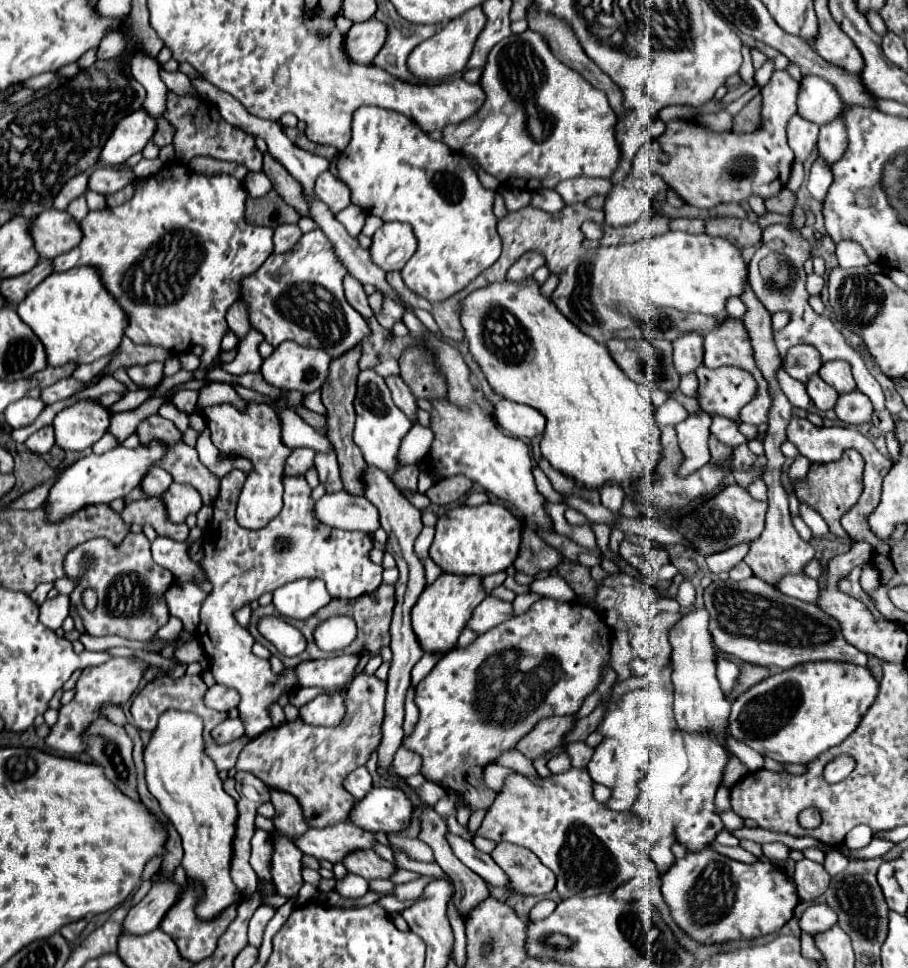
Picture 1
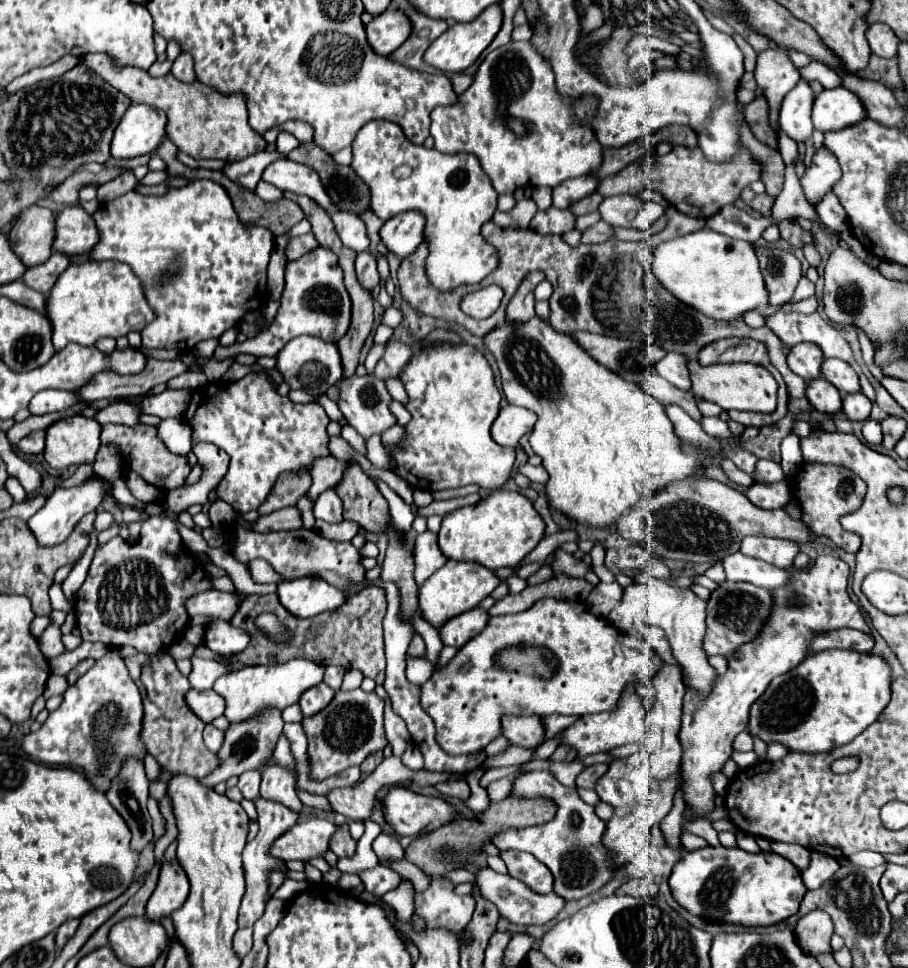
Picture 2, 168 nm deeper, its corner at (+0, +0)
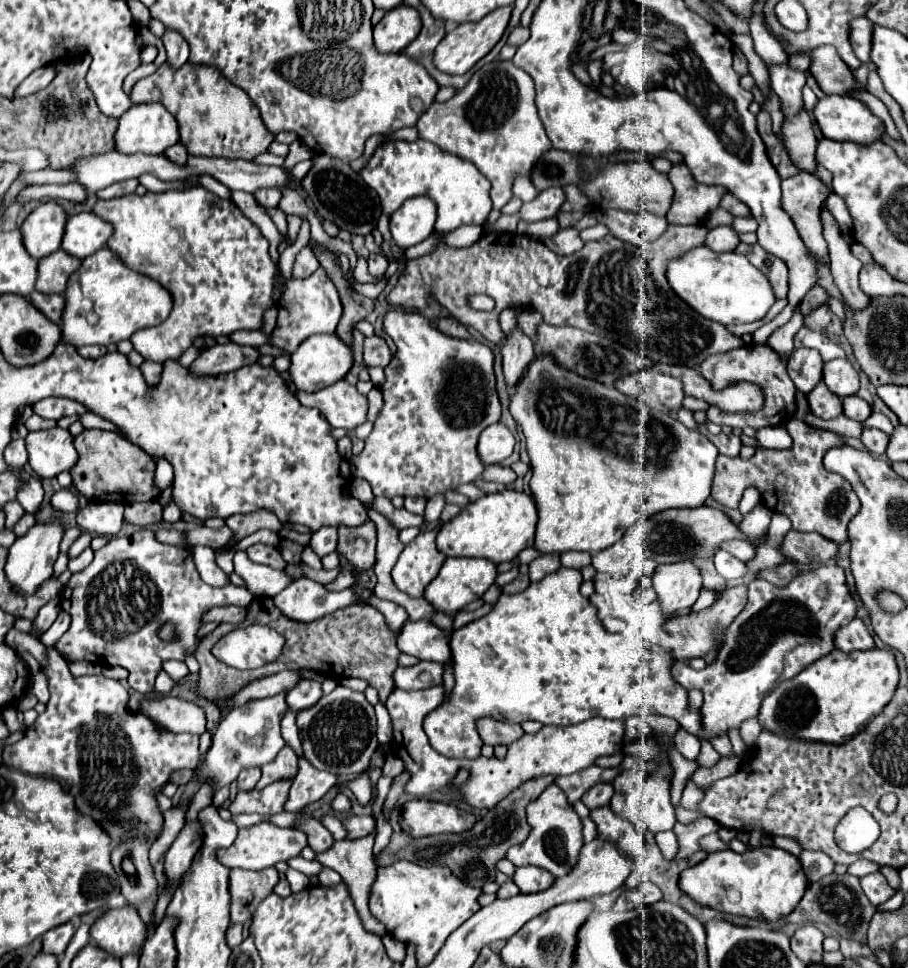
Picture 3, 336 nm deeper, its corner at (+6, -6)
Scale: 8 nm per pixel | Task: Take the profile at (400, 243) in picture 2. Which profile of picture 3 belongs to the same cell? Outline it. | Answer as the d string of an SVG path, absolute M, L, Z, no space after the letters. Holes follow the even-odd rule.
M421 196L407 200L389 222L391 236L399 248L409 248L423 242L433 232L435 224L435 204L433 200Z

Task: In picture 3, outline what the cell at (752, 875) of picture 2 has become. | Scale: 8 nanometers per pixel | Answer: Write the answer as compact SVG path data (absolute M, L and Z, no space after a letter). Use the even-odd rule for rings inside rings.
M763 846L747 850L745 854L733 850L713 852L693 868L681 872L679 888L701 906L735 916L777 922L789 916L799 904L807 890L807 880L797 856L775 846Z

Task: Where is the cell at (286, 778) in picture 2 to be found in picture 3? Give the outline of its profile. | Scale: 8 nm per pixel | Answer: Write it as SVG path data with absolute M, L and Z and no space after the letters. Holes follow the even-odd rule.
M283 746L283 750L279 752L279 756L265 764L263 768L263 776L257 782L257 788L265 788L269 784L273 784L273 780L293 780L297 776L297 754L291 746Z

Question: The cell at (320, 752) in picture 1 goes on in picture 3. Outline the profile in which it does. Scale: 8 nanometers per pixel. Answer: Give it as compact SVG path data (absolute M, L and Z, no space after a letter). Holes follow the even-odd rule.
M339 684L331 694L323 696L313 708L297 712L297 726L303 754L317 770L333 772L337 776L361 774L369 770L371 756L379 744L375 736L377 722L373 706L367 704L361 692L349 690Z

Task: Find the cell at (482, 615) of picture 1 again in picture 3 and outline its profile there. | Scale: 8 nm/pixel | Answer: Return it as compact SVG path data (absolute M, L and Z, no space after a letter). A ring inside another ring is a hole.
M417 620L417 622L407 622L403 626L397 646L401 652L413 654L419 660L431 660L443 664L451 658L449 640L451 632L441 630L431 620Z

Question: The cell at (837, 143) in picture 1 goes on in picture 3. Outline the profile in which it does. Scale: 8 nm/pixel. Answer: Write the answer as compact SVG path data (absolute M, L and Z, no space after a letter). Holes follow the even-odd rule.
M799 172L797 176L791 176L787 180L781 180L781 188L783 188L783 208L785 212L791 216L791 220L795 222L795 228L799 230L801 240L805 242L805 246L817 256L821 258L825 264L829 264L829 256L827 256L827 244L823 240L823 228L821 228L821 208L825 204L825 200L831 194L831 188L815 174L809 172Z

